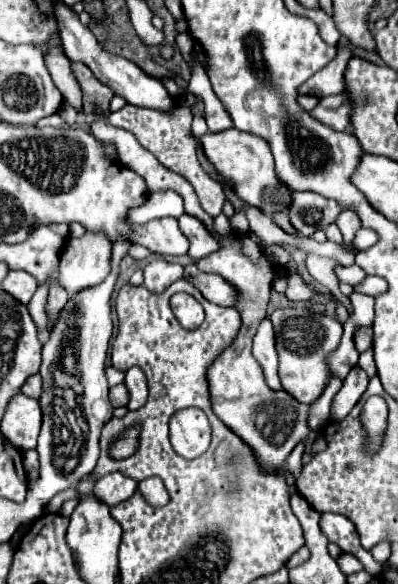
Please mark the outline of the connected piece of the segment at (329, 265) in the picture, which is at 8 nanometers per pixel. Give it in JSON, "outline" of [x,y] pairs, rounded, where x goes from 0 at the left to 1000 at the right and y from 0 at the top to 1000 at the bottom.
{"outline":[[[774,433],[769,437],[769,457],[779,464],[779,471],[799,481],[809,490],[822,493],[874,531],[882,538],[887,526],[879,512],[857,502],[852,495],[852,479],[839,467],[839,461],[849,457],[854,450],[834,440],[809,440],[809,437],[794,437],[794,433]]]}

